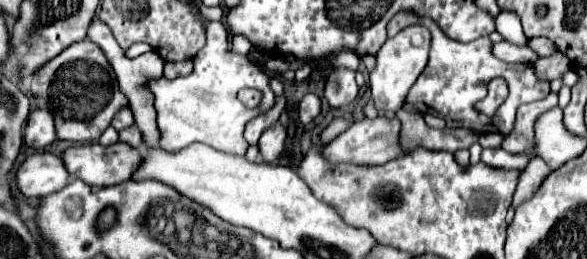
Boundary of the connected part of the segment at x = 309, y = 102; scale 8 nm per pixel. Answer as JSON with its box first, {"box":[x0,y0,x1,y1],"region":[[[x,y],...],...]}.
{"box":[298,93,322,125],"region":[[[306,93],[306,95],[302,97],[300,105],[298,105],[298,119],[300,119],[300,123],[306,125],[306,123],[310,123],[314,117],[318,117],[320,107],[322,107],[320,97],[316,97],[314,93]]]}

